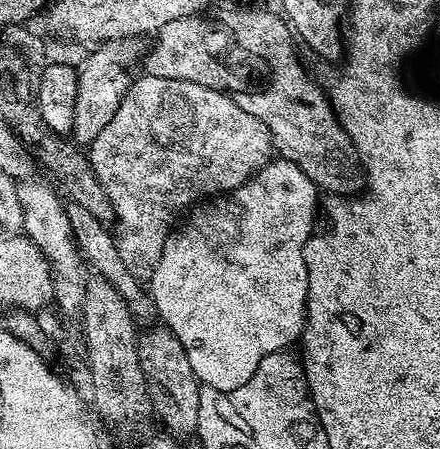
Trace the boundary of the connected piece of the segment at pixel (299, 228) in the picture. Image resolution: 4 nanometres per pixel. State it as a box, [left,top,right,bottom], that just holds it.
[149,159,321,393]

